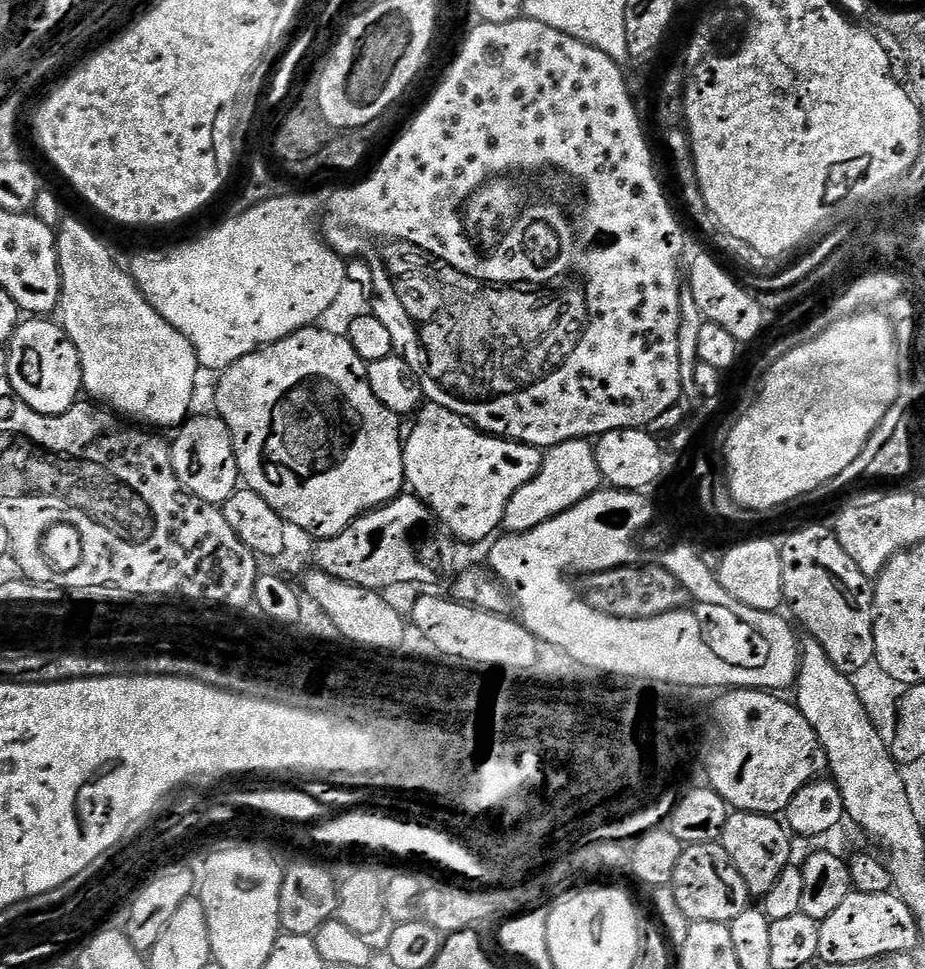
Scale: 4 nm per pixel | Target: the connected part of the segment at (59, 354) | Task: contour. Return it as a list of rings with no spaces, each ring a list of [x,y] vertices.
[[[28,318],[16,328],[6,348],[8,380],[12,391],[26,406],[47,416],[61,416],[78,402],[83,372],[78,350],[59,323],[52,318]]]

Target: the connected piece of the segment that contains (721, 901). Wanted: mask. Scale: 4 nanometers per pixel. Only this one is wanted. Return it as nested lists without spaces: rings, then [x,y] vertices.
[[[719,842],[711,844],[689,844],[678,858],[672,875],[672,890],[678,907],[689,921],[722,922],[729,924],[742,910],[750,907],[746,882],[730,862],[724,847]]]

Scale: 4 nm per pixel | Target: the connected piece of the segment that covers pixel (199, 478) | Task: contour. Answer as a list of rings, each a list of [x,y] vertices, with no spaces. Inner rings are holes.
[[[193,415],[179,426],[176,441],[173,439],[170,444],[172,470],[187,492],[193,492],[195,496],[206,502],[222,506],[234,495],[242,477],[240,467],[236,464],[230,430],[223,416],[211,415]]]

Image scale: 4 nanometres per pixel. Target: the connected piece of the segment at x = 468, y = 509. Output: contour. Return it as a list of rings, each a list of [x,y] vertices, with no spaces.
[[[431,402],[425,403],[415,413],[414,419],[416,421],[413,422],[412,429],[409,432],[407,429],[402,440],[404,445],[404,479],[407,487],[440,519],[441,524],[452,533],[457,541],[463,542],[465,540],[468,544],[480,544],[487,536],[493,535],[492,537],[495,537],[497,535],[496,527],[499,529],[503,525],[506,506],[510,502],[510,498],[514,498],[514,494],[518,494],[518,490],[522,490],[522,486],[526,486],[526,482],[530,482],[530,478],[534,478],[534,474],[538,474],[544,461],[544,452],[529,444],[520,444],[516,440],[506,440],[502,436],[489,436],[487,432],[482,432],[479,428],[469,424],[464,417],[454,414],[451,409]]]

